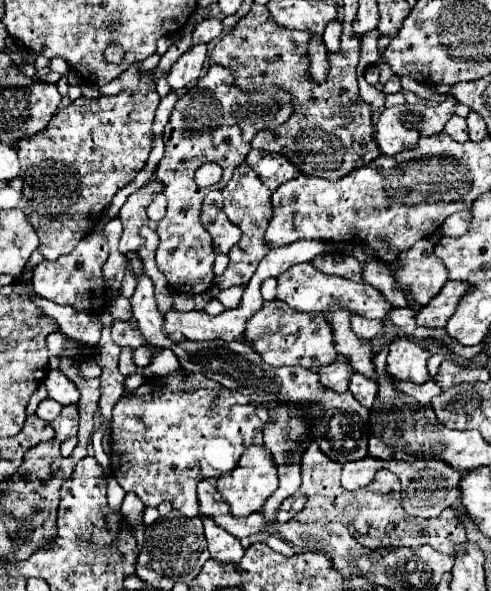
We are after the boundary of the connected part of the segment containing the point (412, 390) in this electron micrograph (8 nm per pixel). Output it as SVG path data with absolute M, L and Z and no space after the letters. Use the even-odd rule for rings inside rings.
M428 380L424 384L412 384L412 382L396 382L396 388L400 388L402 392L406 392L408 396L416 398L420 404L428 404L432 402L434 396L440 394L440 386L434 380Z

